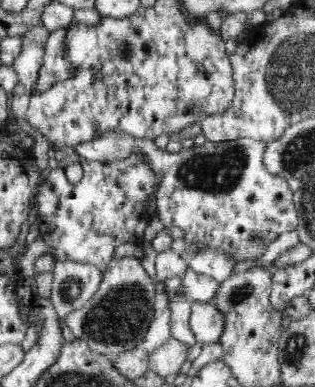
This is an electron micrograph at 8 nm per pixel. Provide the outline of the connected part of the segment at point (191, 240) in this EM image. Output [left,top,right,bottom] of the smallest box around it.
[73,132,298,260]

